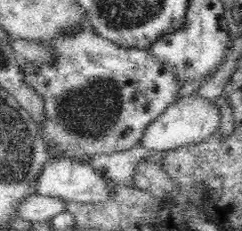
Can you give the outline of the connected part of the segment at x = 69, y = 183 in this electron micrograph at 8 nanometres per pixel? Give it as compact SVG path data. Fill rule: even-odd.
M50 158L45 161L45 165L43 165L41 173L37 175L37 181L35 181L35 187L33 187L33 193L31 194L57 198L57 200L65 200L66 202L94 202L96 206L98 206L99 203L105 202L107 197L109 197L109 188L107 188L107 182L105 182L104 175L97 168L95 168L92 163L75 162L67 158Z

